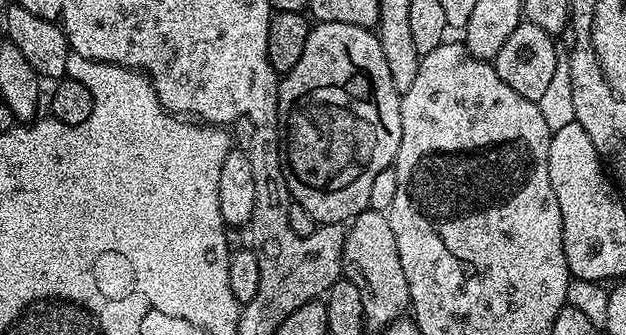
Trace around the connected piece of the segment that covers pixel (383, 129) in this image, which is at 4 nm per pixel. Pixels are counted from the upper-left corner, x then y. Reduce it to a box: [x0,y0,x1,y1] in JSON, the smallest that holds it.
[279,23,401,224]

